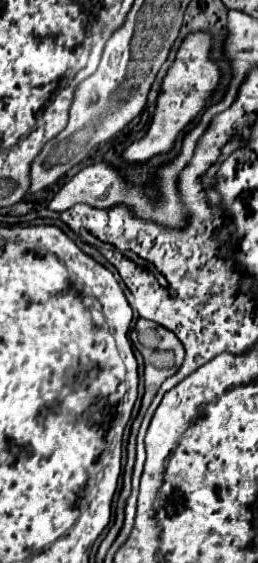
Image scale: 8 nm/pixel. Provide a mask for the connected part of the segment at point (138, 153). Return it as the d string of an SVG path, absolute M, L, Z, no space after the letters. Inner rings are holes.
M195 32L195 34L189 34L185 38L185 42L181 44L181 48L177 52L175 64L169 68L169 72L167 72L167 76L163 80L163 92L159 96L151 128L145 134L143 140L133 142L125 150L125 154L123 154L125 160L129 160L129 162L145 162L153 154L169 150L173 146L179 130L183 130L197 116L197 112L203 108L205 100L209 98L209 94L215 90L215 86L219 82L219 70L209 60L209 48L211 48L211 36L209 34ZM153 134L157 136L155 144L153 144Z

